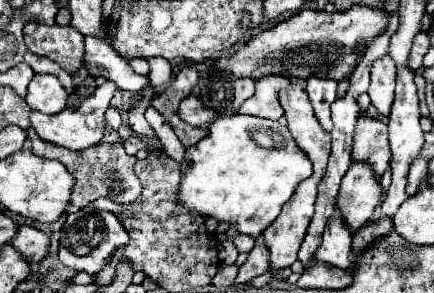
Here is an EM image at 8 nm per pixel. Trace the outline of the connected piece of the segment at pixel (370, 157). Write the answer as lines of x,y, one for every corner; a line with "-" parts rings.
364,110
358,116
354,130
354,160
366,160
378,172
378,178
390,164
390,146
388,146
388,128
378,118
368,116

